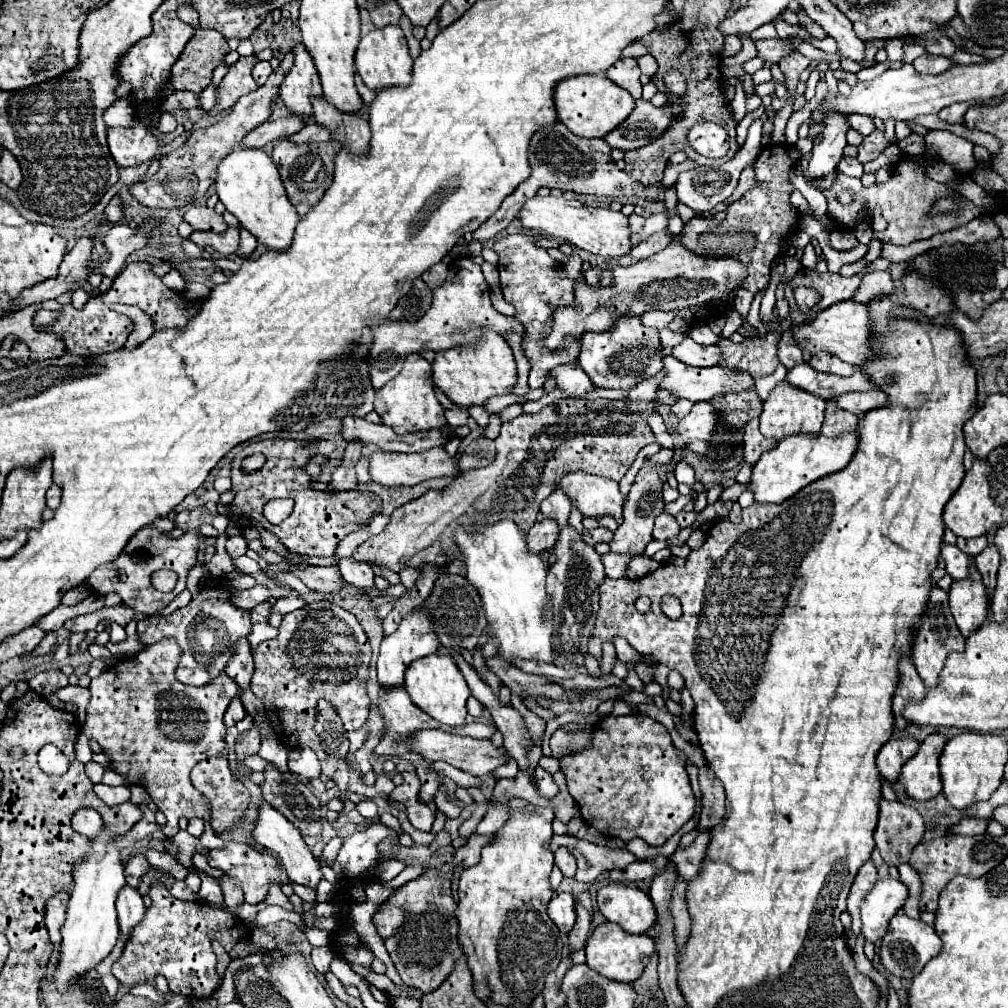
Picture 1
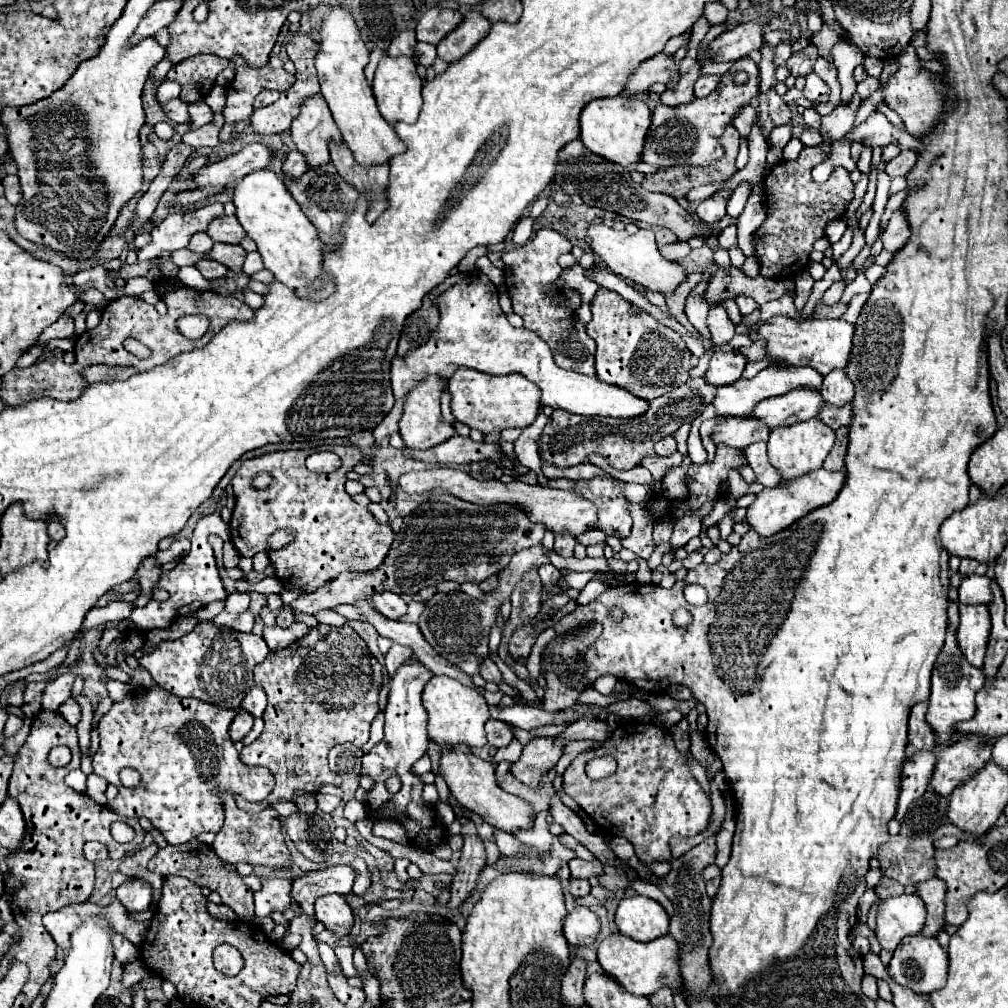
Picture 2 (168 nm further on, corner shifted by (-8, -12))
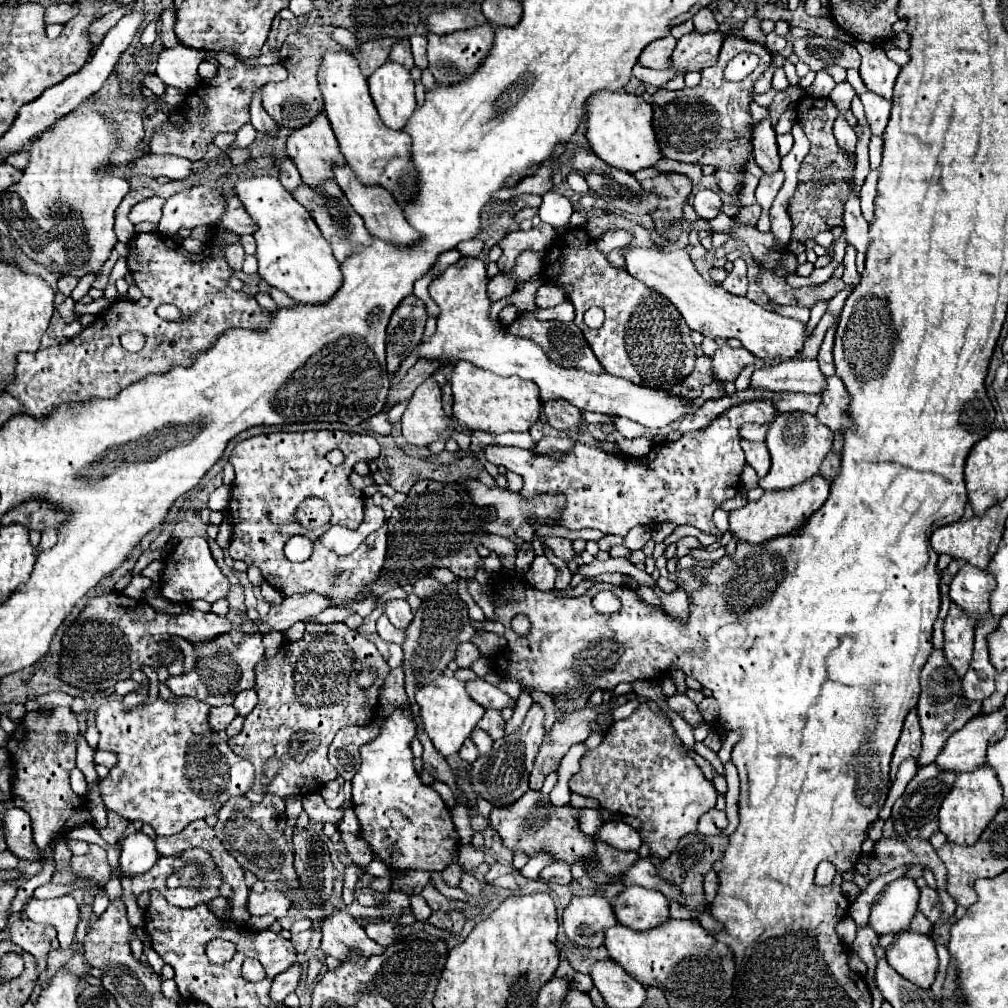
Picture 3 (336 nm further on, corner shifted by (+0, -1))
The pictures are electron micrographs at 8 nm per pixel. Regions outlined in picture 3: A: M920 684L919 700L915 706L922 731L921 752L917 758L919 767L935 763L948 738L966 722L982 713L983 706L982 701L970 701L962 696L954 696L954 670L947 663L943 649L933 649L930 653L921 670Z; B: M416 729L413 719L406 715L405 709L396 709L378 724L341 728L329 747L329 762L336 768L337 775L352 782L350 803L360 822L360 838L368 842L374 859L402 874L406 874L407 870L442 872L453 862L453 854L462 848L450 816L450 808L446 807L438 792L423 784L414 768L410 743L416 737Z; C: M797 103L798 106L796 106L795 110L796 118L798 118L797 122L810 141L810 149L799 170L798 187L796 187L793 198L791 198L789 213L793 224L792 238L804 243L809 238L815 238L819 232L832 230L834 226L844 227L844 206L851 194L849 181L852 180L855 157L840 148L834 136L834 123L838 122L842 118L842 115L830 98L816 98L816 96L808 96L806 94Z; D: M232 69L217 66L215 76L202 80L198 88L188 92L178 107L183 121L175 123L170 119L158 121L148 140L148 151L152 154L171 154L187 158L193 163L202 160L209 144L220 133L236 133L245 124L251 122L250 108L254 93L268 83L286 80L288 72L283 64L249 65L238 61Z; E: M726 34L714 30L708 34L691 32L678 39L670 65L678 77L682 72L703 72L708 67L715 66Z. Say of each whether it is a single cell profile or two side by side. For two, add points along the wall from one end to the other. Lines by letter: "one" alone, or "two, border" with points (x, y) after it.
A: one
B: two, border (384, 720), (377, 736), (359, 748), (361, 764), (351, 778), (351, 781)
C: one
D: one
E: one

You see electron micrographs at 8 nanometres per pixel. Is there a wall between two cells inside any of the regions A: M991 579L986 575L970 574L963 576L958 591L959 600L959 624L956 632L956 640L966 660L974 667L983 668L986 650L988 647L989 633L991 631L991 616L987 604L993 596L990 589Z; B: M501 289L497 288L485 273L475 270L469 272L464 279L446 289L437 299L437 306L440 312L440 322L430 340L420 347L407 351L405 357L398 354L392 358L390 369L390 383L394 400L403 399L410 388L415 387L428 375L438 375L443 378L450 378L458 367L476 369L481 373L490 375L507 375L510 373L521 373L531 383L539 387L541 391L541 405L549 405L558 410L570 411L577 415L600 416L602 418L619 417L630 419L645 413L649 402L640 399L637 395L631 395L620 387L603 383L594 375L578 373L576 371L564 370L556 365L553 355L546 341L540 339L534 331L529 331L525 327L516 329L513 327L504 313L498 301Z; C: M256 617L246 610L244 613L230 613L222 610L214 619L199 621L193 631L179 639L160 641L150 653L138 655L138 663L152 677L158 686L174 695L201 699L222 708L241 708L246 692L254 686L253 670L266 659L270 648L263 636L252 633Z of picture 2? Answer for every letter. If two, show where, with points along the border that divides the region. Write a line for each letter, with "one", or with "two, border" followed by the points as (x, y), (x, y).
A: two, border (959, 604), (973, 604), (986, 604)
B: one
C: two, border (211, 619), (219, 625), (225, 625), (242, 632), (251, 632)

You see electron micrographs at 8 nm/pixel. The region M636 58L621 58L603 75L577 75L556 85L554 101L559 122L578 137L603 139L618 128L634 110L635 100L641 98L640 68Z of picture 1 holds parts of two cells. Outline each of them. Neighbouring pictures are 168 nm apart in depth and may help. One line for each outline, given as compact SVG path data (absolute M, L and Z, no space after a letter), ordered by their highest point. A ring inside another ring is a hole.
M621 58L605 71L605 77L626 89L635 100L641 98L642 84L640 83L640 68L636 58Z
M577 75L556 85L554 101L559 122L578 137L603 139L607 133L618 128L634 110L635 99L616 83L603 75Z

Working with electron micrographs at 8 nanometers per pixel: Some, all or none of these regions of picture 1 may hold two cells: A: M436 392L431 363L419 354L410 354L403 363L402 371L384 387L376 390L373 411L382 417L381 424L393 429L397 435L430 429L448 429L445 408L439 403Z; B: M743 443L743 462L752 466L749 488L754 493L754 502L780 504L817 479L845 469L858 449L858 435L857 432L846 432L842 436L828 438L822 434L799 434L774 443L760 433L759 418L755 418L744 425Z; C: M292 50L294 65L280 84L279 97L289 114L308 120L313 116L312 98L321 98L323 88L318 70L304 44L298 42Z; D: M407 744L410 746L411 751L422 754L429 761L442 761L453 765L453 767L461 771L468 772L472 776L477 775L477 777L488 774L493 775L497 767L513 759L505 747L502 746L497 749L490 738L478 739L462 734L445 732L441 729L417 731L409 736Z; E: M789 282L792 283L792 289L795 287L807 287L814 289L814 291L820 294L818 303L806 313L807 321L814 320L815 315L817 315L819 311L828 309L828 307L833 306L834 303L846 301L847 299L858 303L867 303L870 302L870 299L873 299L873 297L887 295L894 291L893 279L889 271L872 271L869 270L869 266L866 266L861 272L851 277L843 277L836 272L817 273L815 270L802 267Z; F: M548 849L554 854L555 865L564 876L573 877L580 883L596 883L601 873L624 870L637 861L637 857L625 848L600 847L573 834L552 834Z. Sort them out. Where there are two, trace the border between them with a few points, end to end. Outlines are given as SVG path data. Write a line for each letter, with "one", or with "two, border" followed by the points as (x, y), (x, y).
A: one
B: two, border (776, 443), (764, 453), (752, 466)
C: one
D: one
E: two, border (869, 271), (861, 277), (851, 298)
F: two, border (553, 853), (559, 846), (564, 846), (574, 856), (576, 861), (574, 877)

